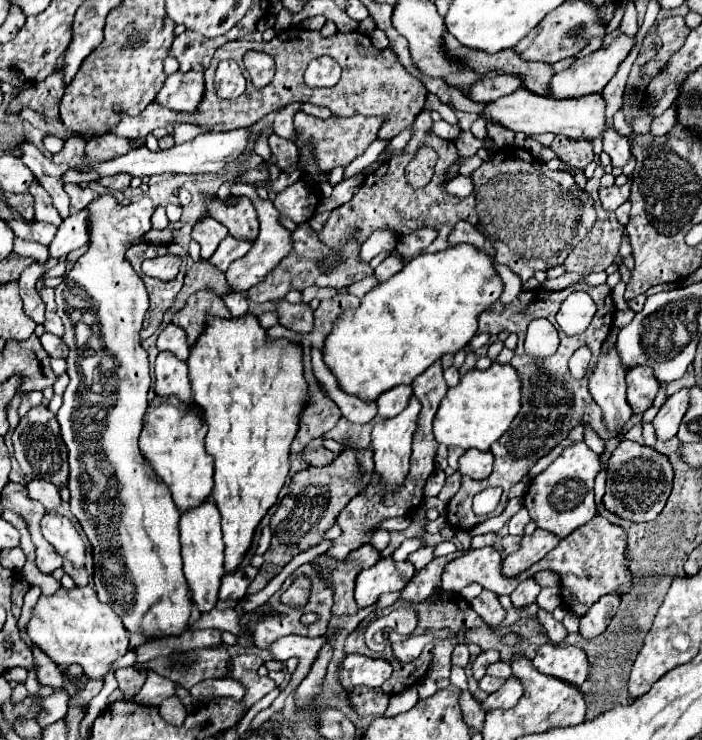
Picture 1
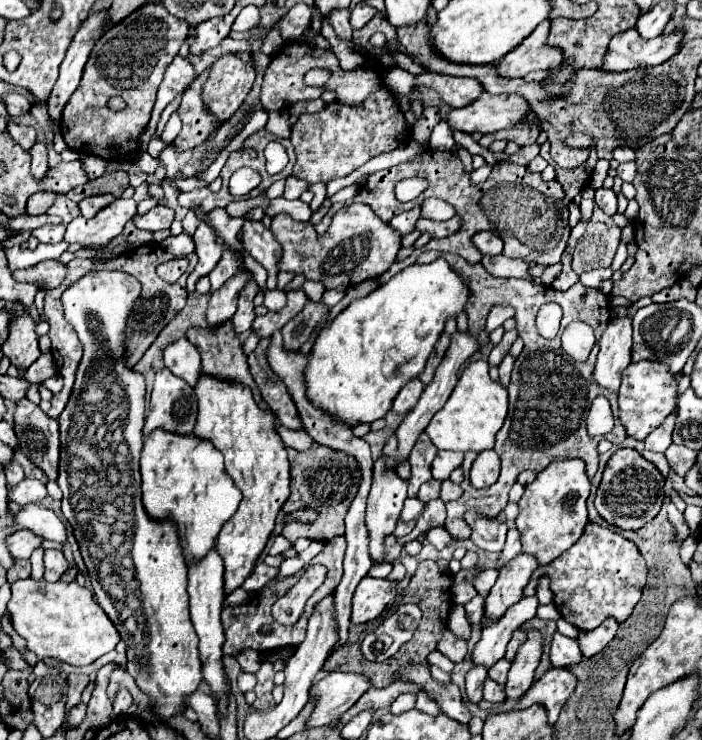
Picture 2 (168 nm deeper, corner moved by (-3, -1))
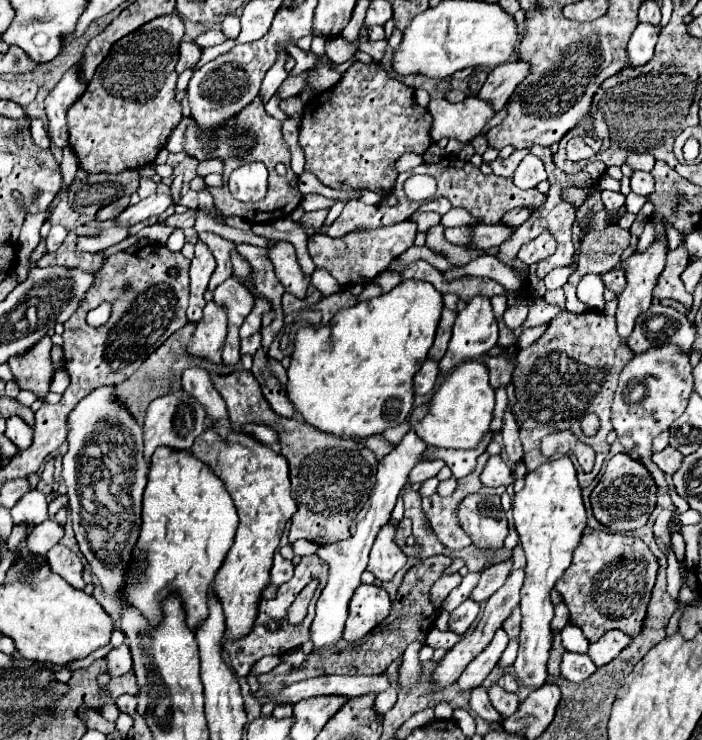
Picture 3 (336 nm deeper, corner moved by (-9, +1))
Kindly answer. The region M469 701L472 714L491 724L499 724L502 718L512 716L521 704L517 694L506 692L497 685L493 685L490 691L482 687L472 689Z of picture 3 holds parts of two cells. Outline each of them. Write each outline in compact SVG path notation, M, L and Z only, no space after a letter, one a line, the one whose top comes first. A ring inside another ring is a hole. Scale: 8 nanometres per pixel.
M493 685L492 688L490 688L488 695L493 708L496 709L504 719L512 716L512 713L516 712L517 707L520 707L521 704L517 694L506 692L497 685Z
M476 687L471 690L471 698L469 699L471 712L474 716L486 720L491 724L499 724L502 722L502 716L493 708L490 703L488 691L482 687Z

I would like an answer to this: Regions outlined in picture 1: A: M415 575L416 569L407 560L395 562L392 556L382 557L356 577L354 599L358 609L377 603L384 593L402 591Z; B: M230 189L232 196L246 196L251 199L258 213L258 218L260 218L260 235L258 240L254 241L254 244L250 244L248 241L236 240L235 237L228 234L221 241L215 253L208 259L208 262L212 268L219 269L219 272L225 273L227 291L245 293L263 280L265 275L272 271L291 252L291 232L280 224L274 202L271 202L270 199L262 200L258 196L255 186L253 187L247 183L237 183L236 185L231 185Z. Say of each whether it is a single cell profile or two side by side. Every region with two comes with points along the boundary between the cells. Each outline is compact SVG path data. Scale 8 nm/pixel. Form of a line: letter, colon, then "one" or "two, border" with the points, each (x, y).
A: one
B: two, border (252, 244), (244, 254), (226, 269), (225, 273)

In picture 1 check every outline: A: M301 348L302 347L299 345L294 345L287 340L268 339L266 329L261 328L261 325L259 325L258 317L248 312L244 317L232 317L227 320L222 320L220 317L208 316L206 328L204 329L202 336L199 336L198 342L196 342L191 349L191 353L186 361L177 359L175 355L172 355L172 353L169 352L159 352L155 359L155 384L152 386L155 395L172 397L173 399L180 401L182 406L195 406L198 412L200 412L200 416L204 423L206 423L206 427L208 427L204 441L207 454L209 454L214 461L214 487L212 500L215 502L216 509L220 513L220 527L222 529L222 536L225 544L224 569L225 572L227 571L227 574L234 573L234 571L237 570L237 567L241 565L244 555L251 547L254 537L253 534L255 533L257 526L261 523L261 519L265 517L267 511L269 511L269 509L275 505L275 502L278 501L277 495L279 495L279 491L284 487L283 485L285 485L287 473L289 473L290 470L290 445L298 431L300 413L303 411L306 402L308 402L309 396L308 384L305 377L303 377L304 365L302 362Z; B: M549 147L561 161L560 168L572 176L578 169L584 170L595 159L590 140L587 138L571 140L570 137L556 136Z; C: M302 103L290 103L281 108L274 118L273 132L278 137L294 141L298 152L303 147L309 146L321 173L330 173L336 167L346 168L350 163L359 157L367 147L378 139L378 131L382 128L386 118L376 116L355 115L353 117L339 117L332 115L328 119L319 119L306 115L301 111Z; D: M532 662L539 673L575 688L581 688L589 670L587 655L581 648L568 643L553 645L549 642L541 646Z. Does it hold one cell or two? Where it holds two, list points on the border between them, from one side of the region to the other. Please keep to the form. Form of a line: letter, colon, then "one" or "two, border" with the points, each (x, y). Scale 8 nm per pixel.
A: two, border (186, 361), (190, 383), (194, 405)
B: one
C: two, border (300, 110), (292, 116), (296, 135), (292, 140)
D: one

